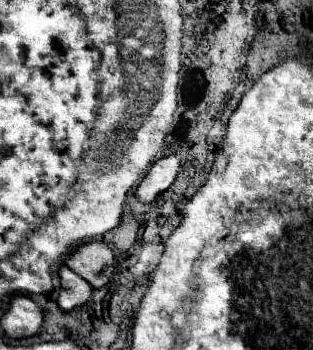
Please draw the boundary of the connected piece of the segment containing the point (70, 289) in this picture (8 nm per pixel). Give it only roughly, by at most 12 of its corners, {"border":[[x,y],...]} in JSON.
{"border":[[60,266],[58,306],[72,310],[88,302],[92,286]]}

